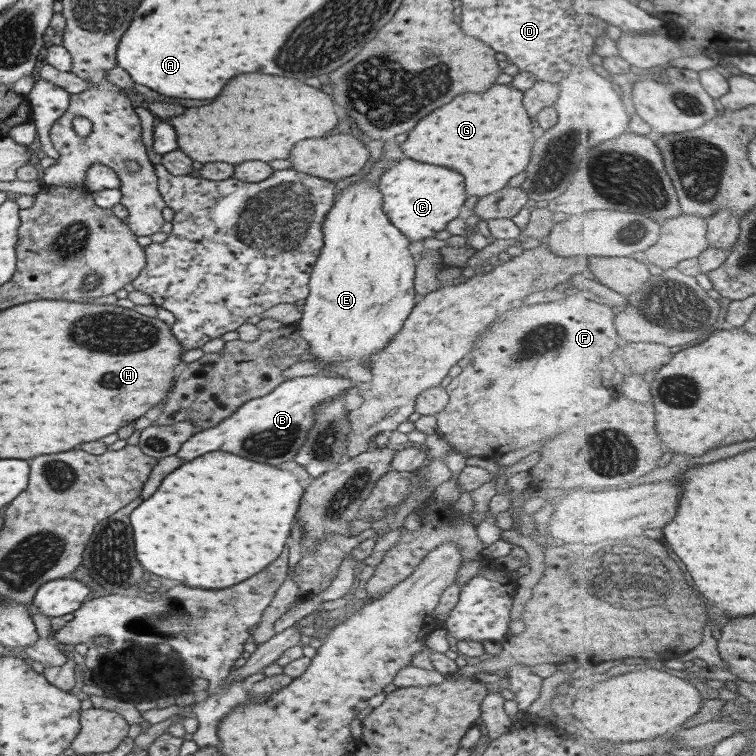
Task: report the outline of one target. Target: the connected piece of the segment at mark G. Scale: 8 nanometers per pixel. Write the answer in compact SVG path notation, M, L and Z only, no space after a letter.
M495 84L483 94L455 96L455 100L419 120L399 148L410 160L459 172L465 178L466 196L481 198L501 190L509 178L527 166L533 142L531 122L521 106L521 92Z

